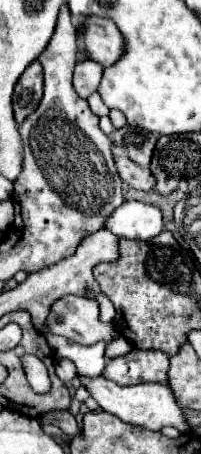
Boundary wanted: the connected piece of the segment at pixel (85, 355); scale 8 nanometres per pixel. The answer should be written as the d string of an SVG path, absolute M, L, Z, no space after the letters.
M46 335L46 341L48 345L52 345L52 351L58 357L68 357L74 361L80 377L96 379L106 365L104 359L106 341L98 341L94 345L76 345L76 343L68 343L64 337L50 337L50 335Z

